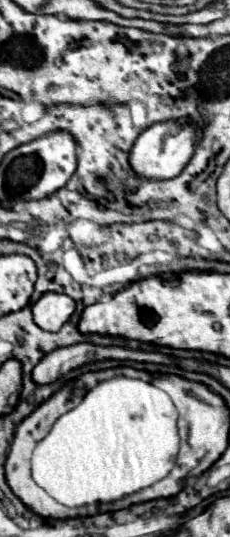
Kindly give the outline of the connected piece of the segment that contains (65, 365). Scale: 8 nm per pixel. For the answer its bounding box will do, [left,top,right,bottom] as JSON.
[32,343,132,385]

